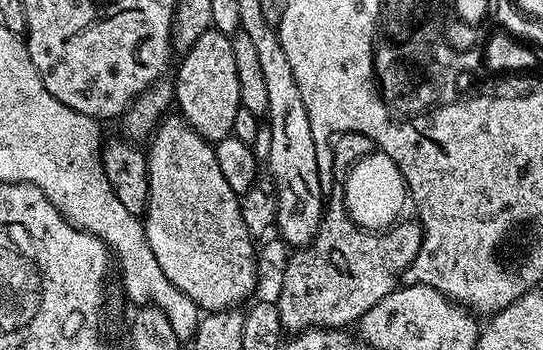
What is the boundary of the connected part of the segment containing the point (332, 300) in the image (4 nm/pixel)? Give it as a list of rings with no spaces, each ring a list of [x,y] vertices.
[[[342,198],[326,204],[319,231],[308,247],[300,247],[290,256],[285,269],[278,302],[287,333],[316,329],[347,329],[381,297],[400,286],[405,269],[421,249],[423,228],[418,222],[400,222],[378,233],[360,228],[350,219]]]

